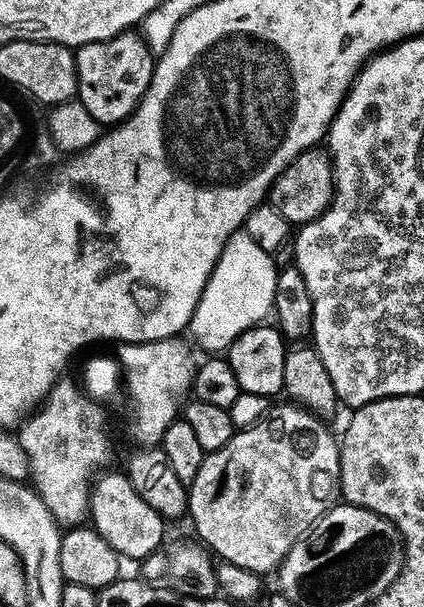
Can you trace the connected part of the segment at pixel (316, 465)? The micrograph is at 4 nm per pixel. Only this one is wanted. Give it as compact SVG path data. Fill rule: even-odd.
M284 404L285 406L274 405L270 409L266 418L259 424L255 424L250 430L237 432L230 443L225 448L219 449L214 454L206 454L203 460L203 468L199 476L195 476L192 486L189 487L189 512L188 517L193 518L193 526L197 529L197 534L202 543L220 561L230 562L247 572L260 576L280 571L281 566L287 560L289 553L295 548L297 542L301 541L310 530L316 526L317 522L328 510L332 510L338 505L341 498L341 443L338 435L333 435L331 431L324 430L322 423L314 415L306 412L296 404Z

